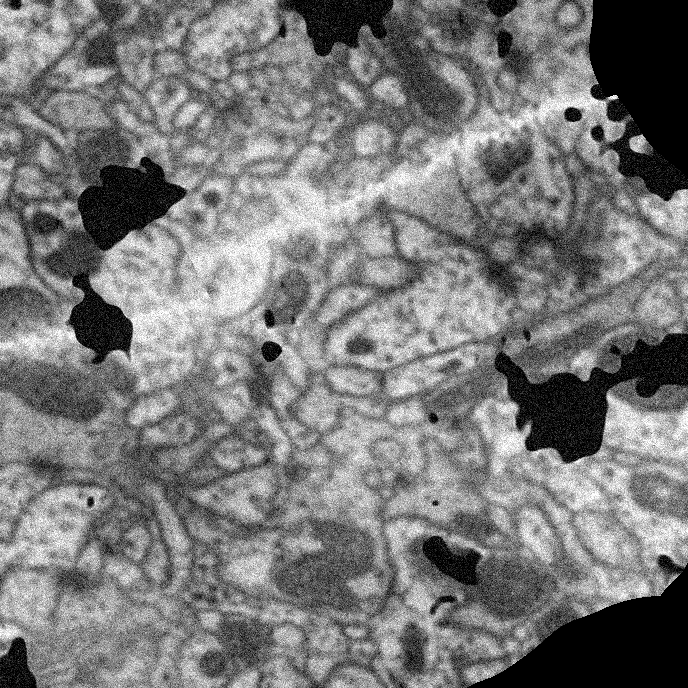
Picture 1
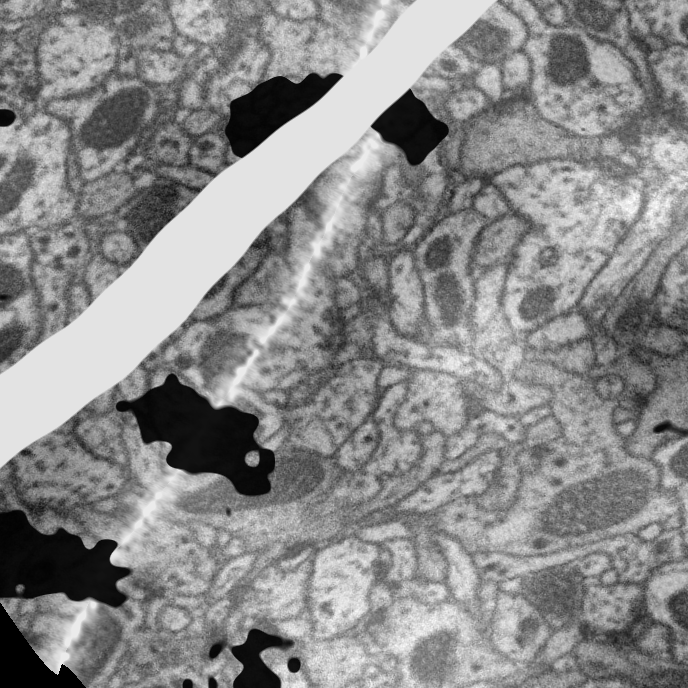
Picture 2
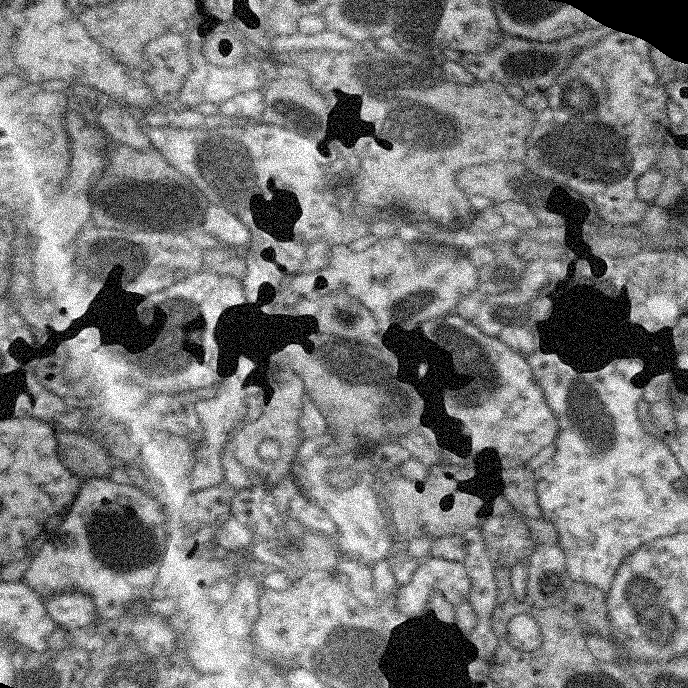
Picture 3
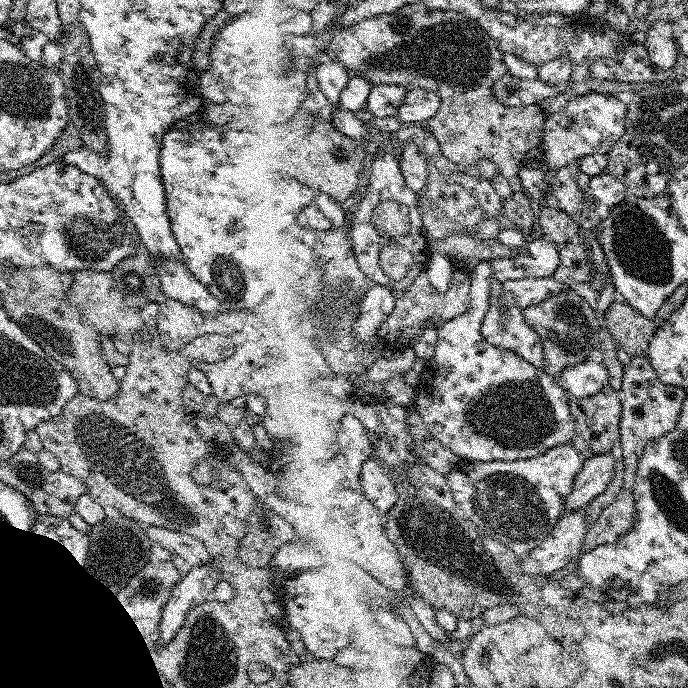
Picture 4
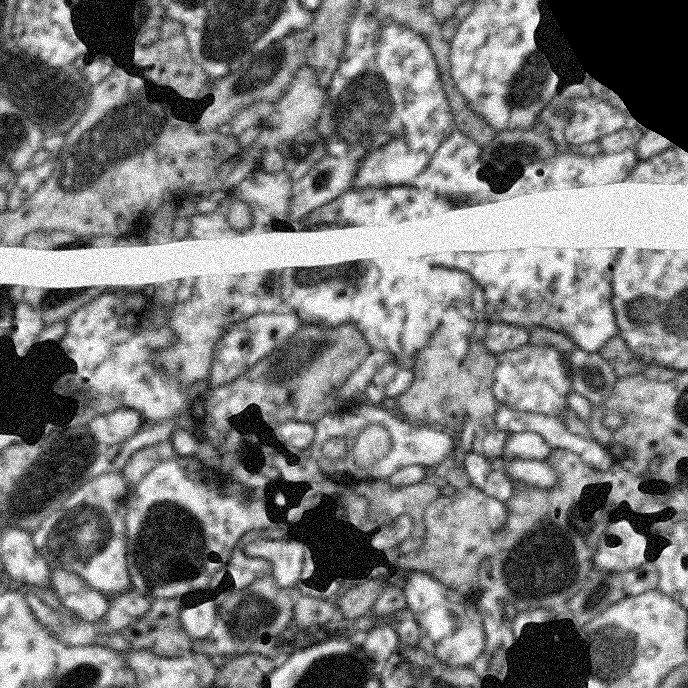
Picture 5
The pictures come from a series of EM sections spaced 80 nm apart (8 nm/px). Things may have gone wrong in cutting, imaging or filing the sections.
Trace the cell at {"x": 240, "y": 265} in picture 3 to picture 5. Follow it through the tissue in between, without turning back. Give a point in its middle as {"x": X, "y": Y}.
{"x": 141, "y": 462}

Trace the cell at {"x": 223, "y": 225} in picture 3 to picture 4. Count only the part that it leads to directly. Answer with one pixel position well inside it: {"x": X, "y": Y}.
{"x": 377, "y": 483}

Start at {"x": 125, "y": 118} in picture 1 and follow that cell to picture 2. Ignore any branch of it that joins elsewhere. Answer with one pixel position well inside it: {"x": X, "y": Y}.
{"x": 191, "y": 176}

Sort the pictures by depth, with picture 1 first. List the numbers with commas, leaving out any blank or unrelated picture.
1, 2, 4, 5, 3

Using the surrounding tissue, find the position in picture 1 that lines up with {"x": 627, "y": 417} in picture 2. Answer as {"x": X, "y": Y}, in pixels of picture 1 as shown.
{"x": 381, "y": 483}

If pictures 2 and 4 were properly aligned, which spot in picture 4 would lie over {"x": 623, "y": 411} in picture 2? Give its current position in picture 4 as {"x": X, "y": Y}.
{"x": 119, "y": 354}

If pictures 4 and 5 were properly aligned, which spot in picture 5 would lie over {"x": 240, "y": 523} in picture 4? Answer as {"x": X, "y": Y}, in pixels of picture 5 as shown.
{"x": 65, "y": 228}

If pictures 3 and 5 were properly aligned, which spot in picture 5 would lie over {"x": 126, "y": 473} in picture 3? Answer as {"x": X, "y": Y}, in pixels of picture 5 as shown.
{"x": 283, "y": 650}

